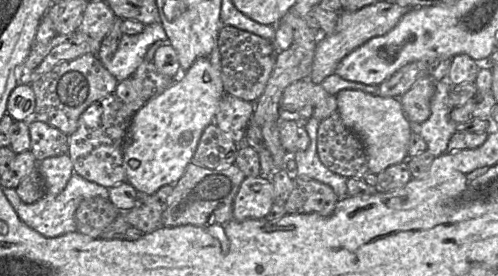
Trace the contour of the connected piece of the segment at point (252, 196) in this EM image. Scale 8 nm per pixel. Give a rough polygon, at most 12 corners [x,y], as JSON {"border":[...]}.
{"border":[[246,177],[233,201],[236,221],[265,218],[270,177]]}

